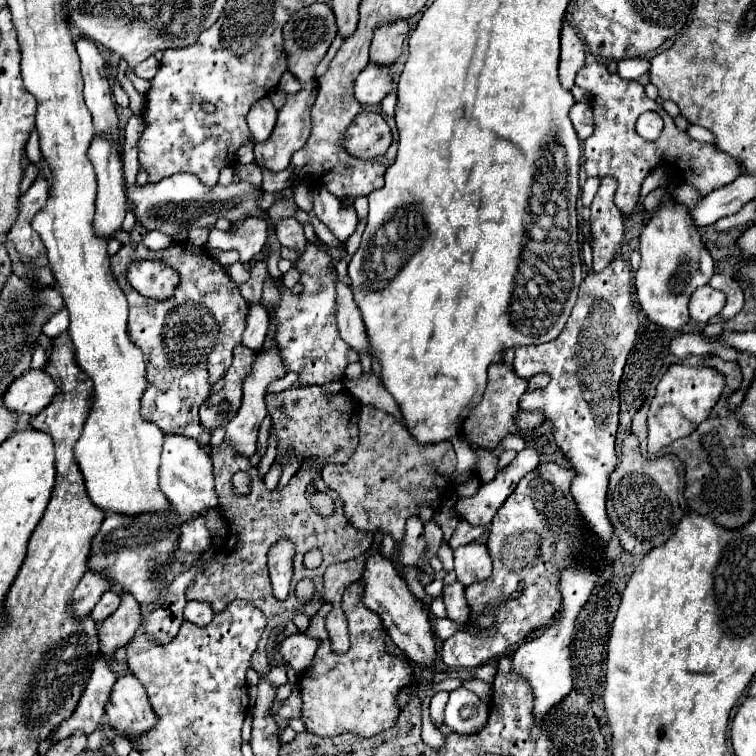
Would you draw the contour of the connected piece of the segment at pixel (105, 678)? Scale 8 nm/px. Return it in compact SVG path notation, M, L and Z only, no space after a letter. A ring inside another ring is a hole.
M100 657L92 667L90 681L78 701L76 711L52 735L52 739L50 739L52 747L56 743L62 743L64 739L68 739L76 731L84 731L84 735L90 735L100 725L102 715L104 715L104 707L110 699L110 691L112 691L112 685L116 683L116 679L118 679L118 675L112 673L106 667L106 659Z

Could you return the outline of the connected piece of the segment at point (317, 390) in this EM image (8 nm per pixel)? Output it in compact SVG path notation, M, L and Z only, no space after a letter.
M318 385L290 387L276 395L268 393L266 407L272 419L270 435L276 437L276 461L280 461L280 457L284 457L290 449L284 463L280 463L282 467L288 467L294 459L300 459L300 463L312 461L316 469L330 463L346 463L358 447L360 407L356 407L356 401L346 391L330 395Z

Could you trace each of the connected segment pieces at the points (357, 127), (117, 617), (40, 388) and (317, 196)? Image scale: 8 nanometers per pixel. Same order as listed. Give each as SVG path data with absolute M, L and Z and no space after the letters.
M362 113L344 137L344 147L358 157L378 157L384 155L392 143L392 133L388 123L380 113Z
M122 593L120 607L98 627L100 653L106 659L112 659L118 649L128 645L128 641L134 637L140 623L142 623L140 605L132 595Z
M32 369L8 387L4 405L16 413L38 415L54 397L58 397L54 379L44 369Z
M326 189L314 191L314 213L332 231L338 241L346 241L358 225L354 209L340 209L338 199Z

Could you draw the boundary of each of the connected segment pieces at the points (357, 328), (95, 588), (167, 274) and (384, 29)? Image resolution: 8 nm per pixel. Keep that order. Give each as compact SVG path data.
M336 279L336 323L340 337L354 351L368 351L368 339L360 311L352 301L350 287L340 279Z
M88 571L88 573L80 579L80 583L78 583L78 587L76 587L74 595L72 595L72 615L74 615L76 619L90 615L90 611L94 609L94 605L96 605L98 599L102 597L102 593L108 591L110 587L112 587L112 585L110 585L104 577L100 577L98 573Z
M136 261L128 269L130 285L152 299L166 299L178 285L178 273L166 263L156 261Z
M396 21L394 25L382 25L374 31L370 45L370 63L380 67L390 67L402 55L404 39L408 37L410 25L406 21Z

